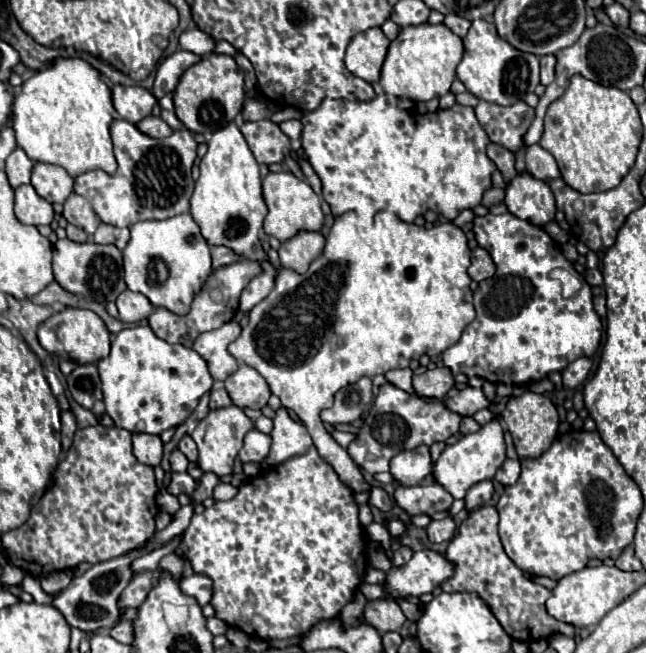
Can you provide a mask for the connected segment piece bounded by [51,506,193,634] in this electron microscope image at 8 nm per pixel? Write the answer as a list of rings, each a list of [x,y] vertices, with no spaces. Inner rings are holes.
[[[181,506],[173,514],[173,520],[169,522],[169,526],[159,530],[159,532],[155,532],[143,546],[127,550],[127,552],[123,552],[117,558],[105,560],[105,562],[97,562],[85,574],[75,576],[67,588],[63,588],[61,592],[53,594],[51,606],[55,606],[63,614],[63,618],[67,620],[67,624],[71,628],[79,628],[85,634],[87,632],[97,632],[97,630],[103,630],[103,628],[111,630],[113,626],[117,626],[121,622],[121,616],[123,616],[123,608],[119,608],[119,600],[121,600],[121,592],[131,584],[131,580],[135,576],[133,568],[131,568],[133,560],[143,556],[143,554],[149,554],[149,552],[153,552],[153,550],[157,550],[161,546],[165,546],[171,538],[179,536],[189,526],[191,516],[193,516],[193,508]]]

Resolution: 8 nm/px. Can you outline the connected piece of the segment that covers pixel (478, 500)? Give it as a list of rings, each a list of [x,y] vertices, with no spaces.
[[[483,480],[475,486],[471,486],[471,490],[467,492],[465,496],[465,502],[467,502],[467,510],[473,510],[477,506],[483,506],[491,500],[493,496],[493,482],[491,480]]]

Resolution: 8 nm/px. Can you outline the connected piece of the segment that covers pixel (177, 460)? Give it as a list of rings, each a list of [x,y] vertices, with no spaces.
[[[173,450],[169,462],[171,462],[171,470],[173,472],[185,472],[187,466],[189,466],[189,460],[187,460],[187,456],[181,450]]]

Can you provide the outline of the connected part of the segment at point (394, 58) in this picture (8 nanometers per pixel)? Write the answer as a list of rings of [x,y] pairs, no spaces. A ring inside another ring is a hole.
[[[419,24],[407,26],[391,42],[385,64],[381,68],[379,84],[387,94],[397,98],[431,100],[449,92],[455,80],[455,68],[463,58],[463,40],[445,24]]]

